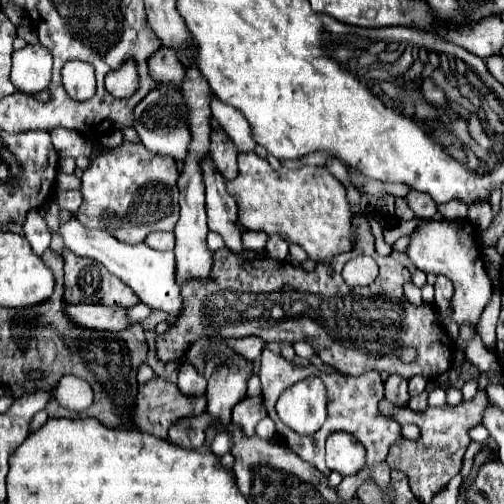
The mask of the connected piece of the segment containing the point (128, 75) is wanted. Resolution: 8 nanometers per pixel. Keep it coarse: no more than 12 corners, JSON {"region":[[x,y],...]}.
{"region":[[136,63],[106,75],[106,91],[128,99],[138,91]]}

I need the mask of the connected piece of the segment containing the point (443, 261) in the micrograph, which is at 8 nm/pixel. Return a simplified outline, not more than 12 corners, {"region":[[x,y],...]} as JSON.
{"region":[[428,221],[410,261],[454,283],[452,321],[478,325],[492,297],[470,223]]}

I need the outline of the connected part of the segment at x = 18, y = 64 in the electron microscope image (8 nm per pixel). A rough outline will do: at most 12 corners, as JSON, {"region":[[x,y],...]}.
{"region":[[42,45],[12,55],[12,83],[22,93],[44,91],[52,55]]}

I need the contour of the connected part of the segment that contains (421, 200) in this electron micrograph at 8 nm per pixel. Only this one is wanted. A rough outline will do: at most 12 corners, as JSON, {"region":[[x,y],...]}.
{"region":[[410,191],[408,207],[420,219],[430,219],[438,213],[430,195]]}

